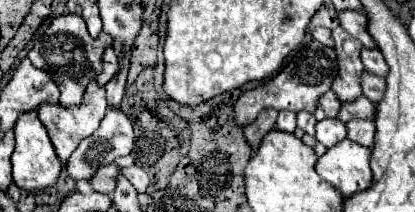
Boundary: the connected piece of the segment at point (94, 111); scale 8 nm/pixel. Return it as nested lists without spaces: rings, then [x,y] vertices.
[[[91,80],[85,88],[85,94],[83,94],[83,102],[77,104],[77,106],[61,106],[61,104],[49,104],[49,102],[43,102],[37,110],[39,114],[39,120],[43,122],[43,126],[47,128],[49,132],[49,138],[51,138],[51,144],[59,156],[61,162],[67,162],[69,156],[75,152],[75,148],[79,146],[81,140],[85,140],[87,136],[91,136],[97,128],[99,128],[99,122],[103,120],[103,112],[107,108],[107,100],[105,100],[105,90],[101,86],[95,84],[95,80]]]

